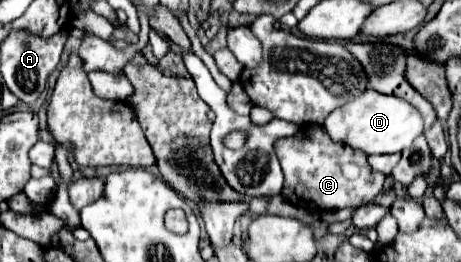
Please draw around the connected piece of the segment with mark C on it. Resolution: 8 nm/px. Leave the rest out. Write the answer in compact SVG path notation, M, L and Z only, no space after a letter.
M300 129L298 135L276 143L276 155L286 177L282 197L296 207L312 211L368 205L382 191L386 181L386 175L376 173L368 167L366 155L362 151L356 151L342 143L334 143L324 129Z

